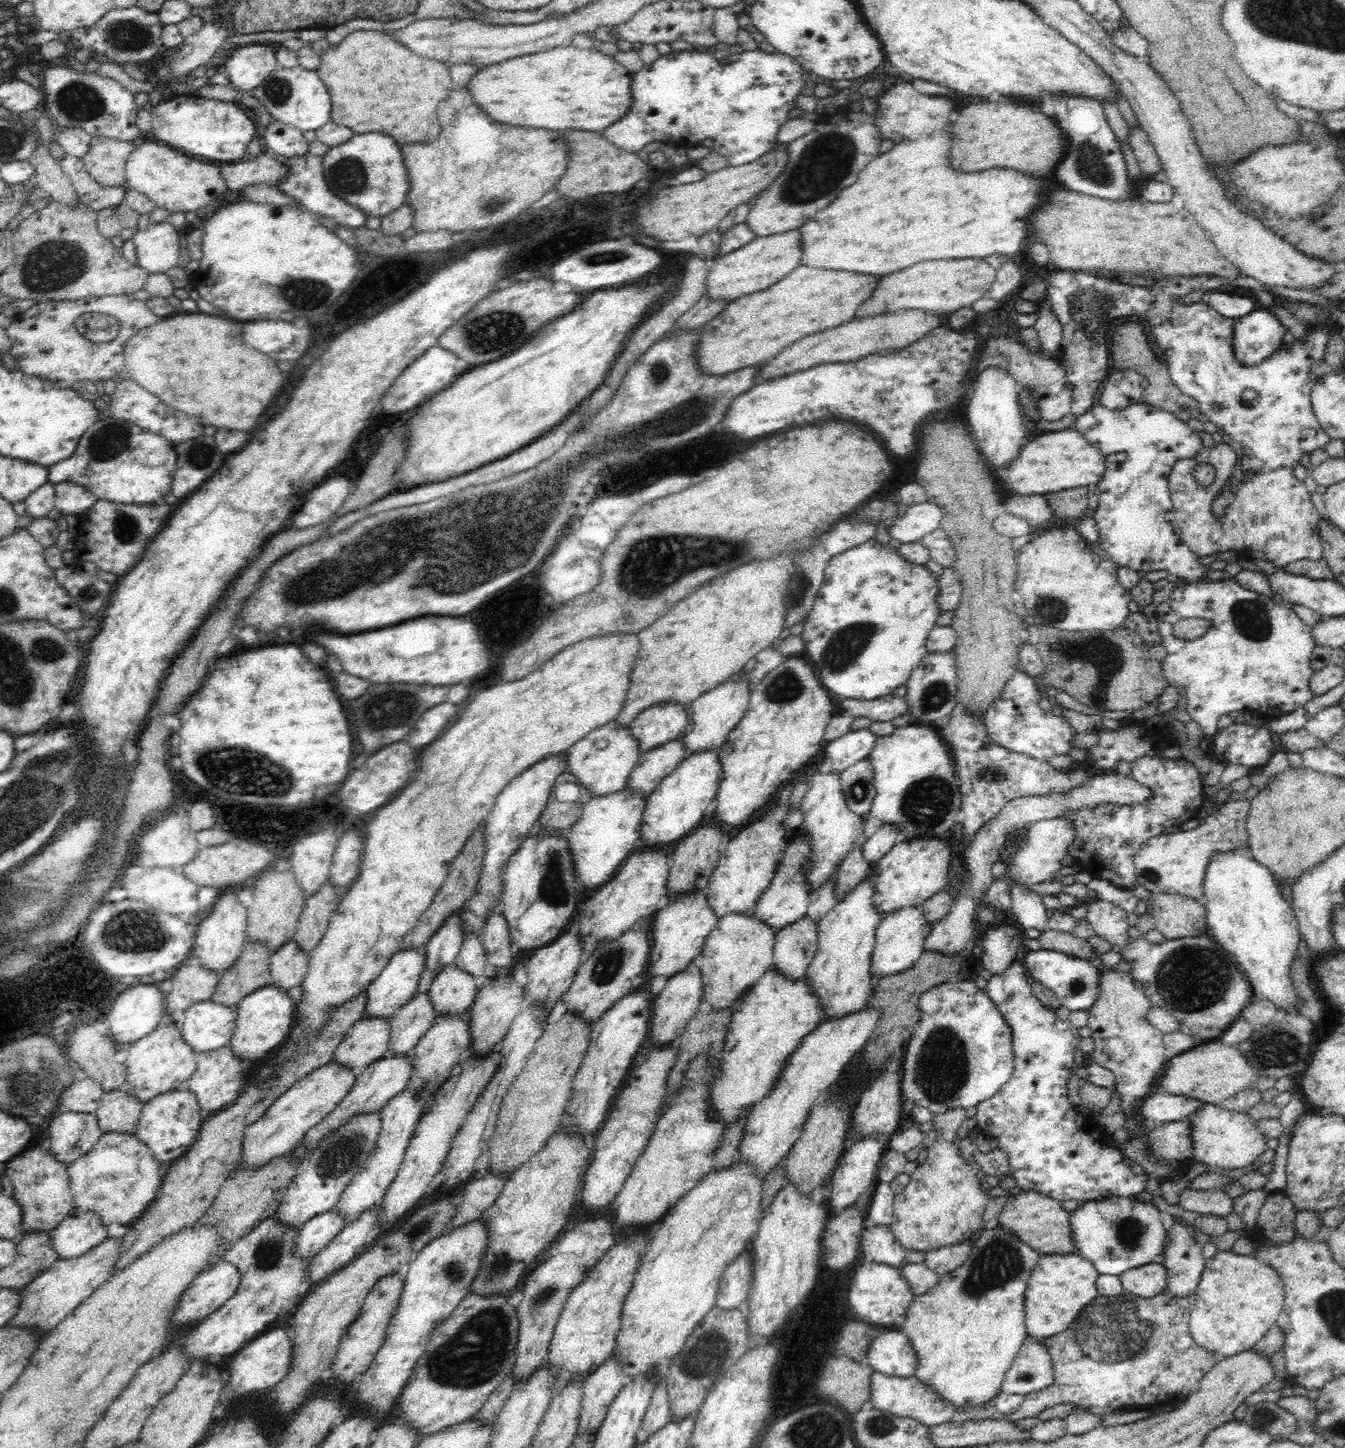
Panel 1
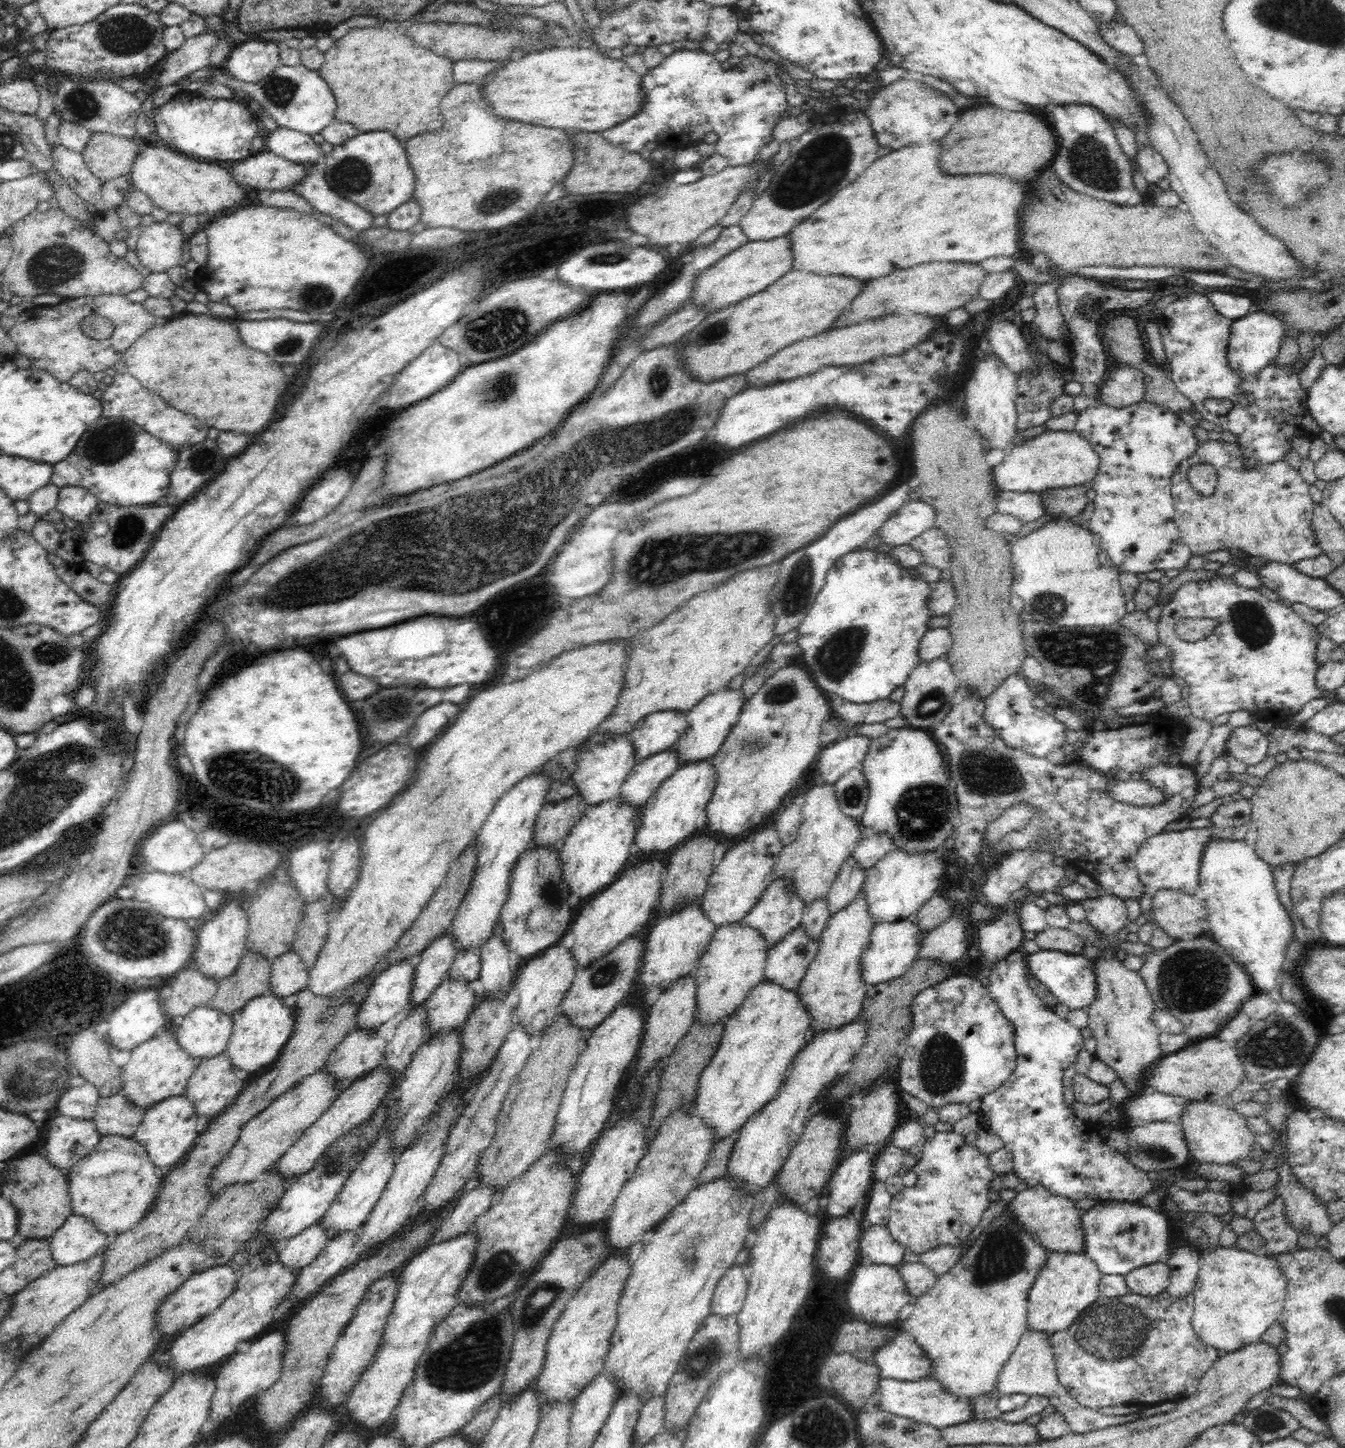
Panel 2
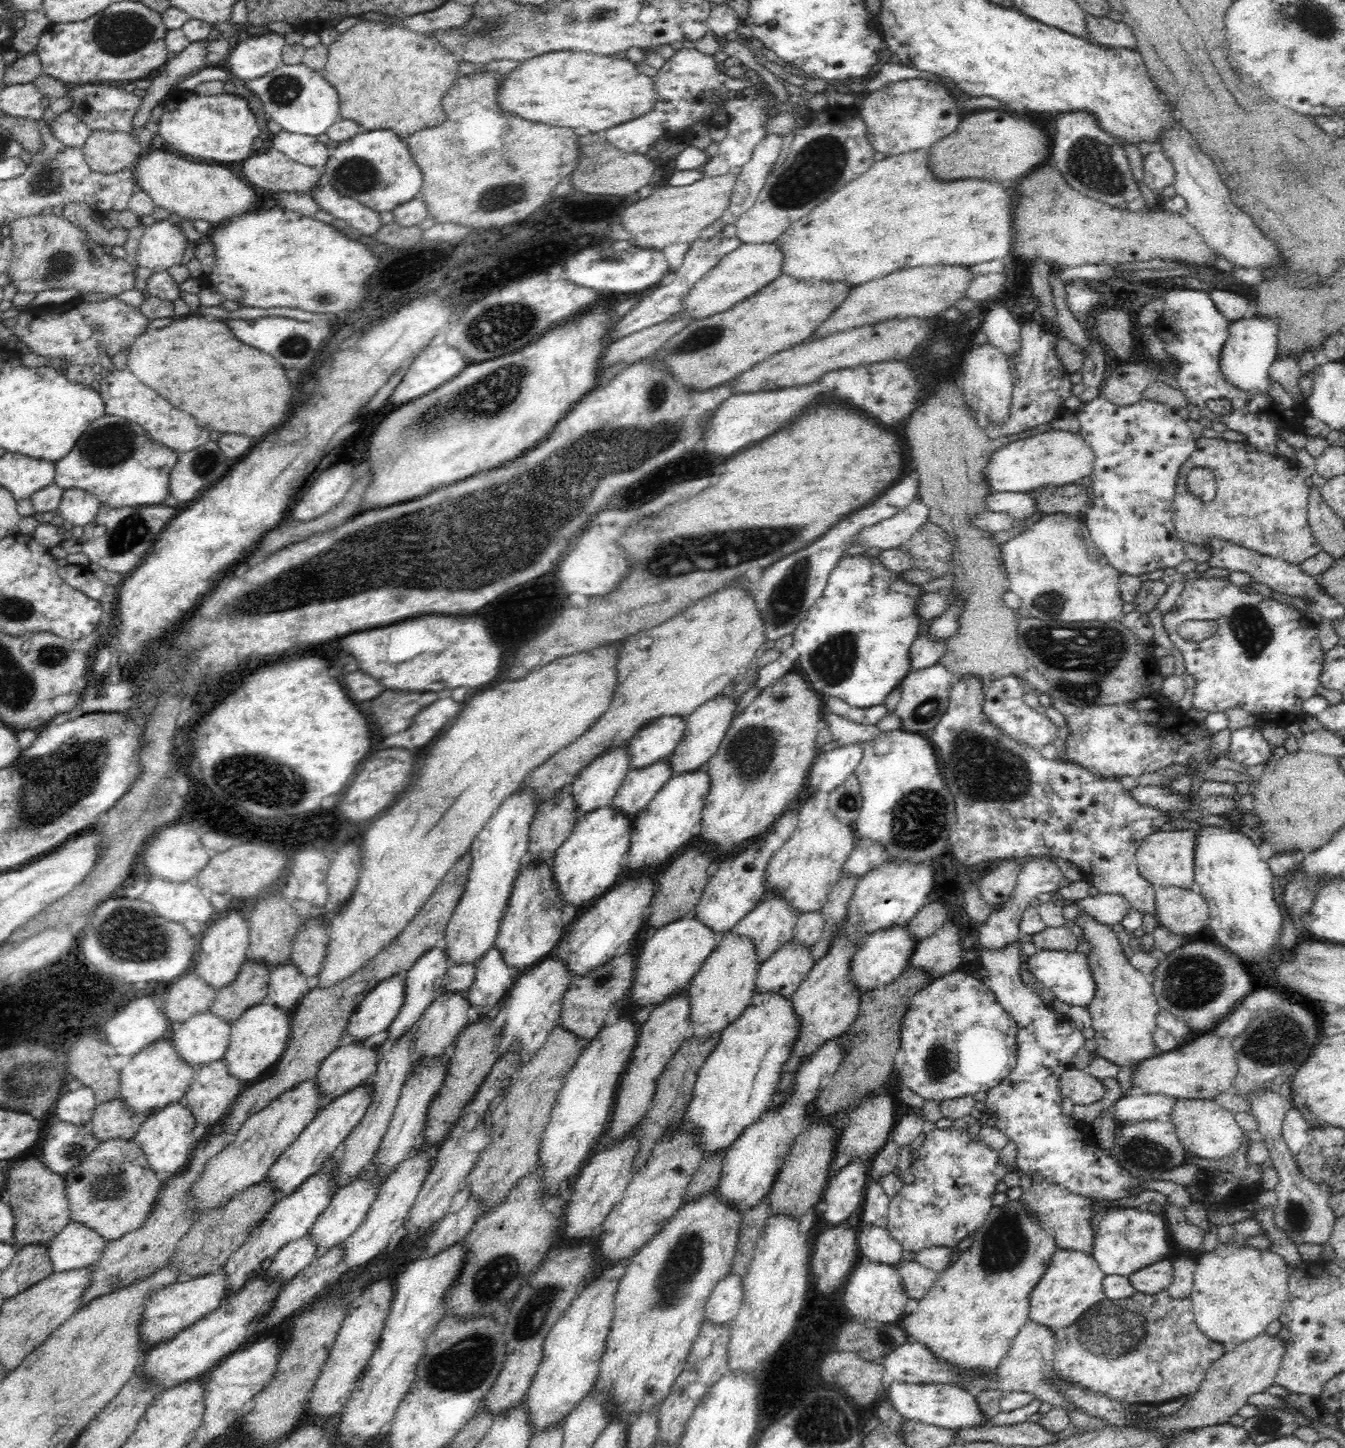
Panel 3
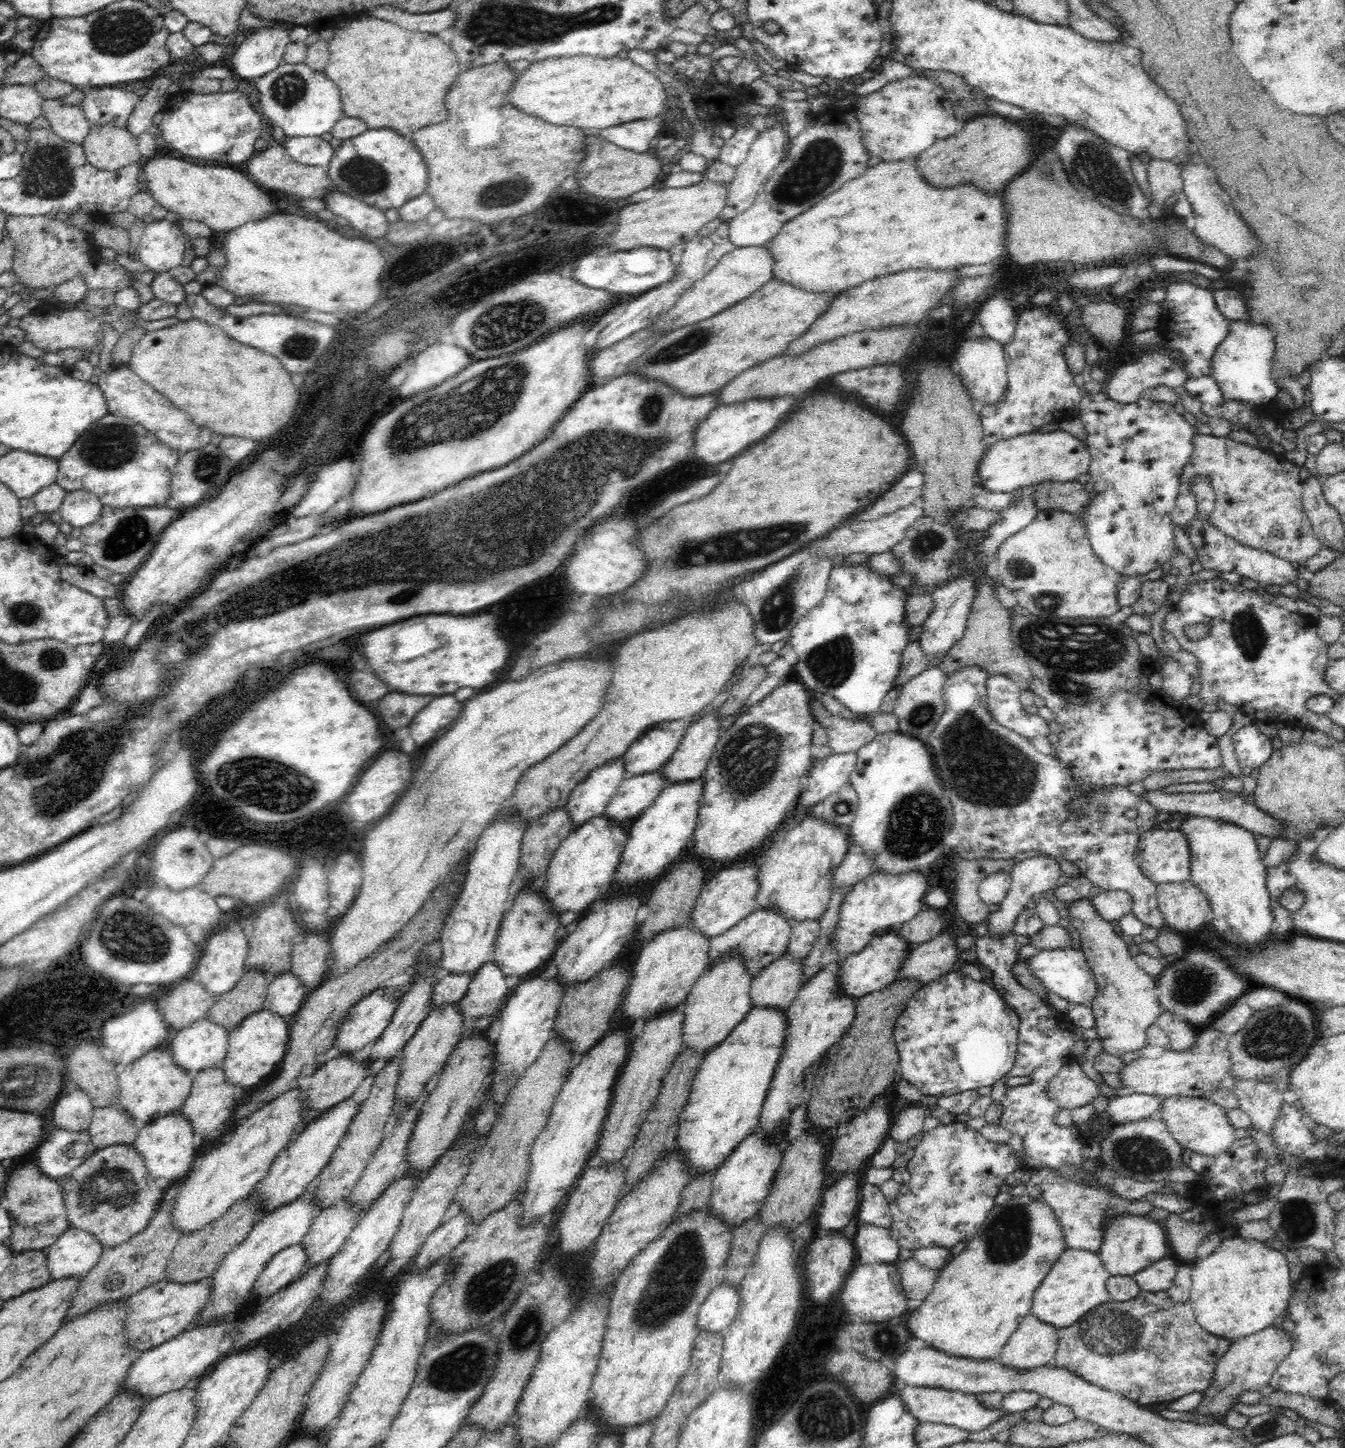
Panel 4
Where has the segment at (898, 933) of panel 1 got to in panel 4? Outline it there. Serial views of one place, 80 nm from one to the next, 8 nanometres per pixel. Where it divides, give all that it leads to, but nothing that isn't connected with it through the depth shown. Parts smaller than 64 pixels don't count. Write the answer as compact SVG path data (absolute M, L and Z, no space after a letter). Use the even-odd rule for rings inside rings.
M882 934L876 936L860 952L848 955L840 963L840 989L856 999L862 998L875 990L880 990L898 978L898 972L908 956L909 945L896 934Z

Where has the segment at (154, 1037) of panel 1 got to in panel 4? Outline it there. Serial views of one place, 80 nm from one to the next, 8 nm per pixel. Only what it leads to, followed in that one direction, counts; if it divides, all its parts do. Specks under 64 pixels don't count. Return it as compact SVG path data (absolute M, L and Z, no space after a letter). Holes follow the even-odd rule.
M167 1044L127 1064L117 1079L120 1087L119 1102L140 1128L168 1111L181 1109L193 1084L192 1075L176 1064Z

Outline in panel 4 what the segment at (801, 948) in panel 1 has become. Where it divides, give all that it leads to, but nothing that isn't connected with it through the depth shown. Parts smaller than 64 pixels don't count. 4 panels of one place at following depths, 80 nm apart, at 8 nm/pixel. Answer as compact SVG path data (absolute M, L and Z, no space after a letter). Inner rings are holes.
M790 953L780 955L765 966L750 986L752 1007L776 1007L786 1010L804 982L804 959L796 959Z

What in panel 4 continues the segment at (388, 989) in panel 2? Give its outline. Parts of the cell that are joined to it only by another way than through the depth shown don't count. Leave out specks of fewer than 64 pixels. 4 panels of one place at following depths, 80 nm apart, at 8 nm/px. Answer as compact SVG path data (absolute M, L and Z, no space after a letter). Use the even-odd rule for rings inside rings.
M384 987L373 990L348 1010L332 1047L339 1046L340 1055L352 1055L368 1042L376 1042L390 1024L399 1003Z

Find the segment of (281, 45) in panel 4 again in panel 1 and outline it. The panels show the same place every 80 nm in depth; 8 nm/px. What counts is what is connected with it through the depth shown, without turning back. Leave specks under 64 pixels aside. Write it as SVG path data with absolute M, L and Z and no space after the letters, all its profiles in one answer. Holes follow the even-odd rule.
M251 43L232 49L222 65L230 85L240 94L250 94L278 68L276 48L269 43Z

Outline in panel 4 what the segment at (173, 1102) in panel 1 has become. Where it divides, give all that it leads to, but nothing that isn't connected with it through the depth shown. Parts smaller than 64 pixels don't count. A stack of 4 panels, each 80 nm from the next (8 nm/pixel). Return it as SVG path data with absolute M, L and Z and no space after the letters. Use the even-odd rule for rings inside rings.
M176 1109L146 1123L139 1130L133 1145L144 1157L146 1169L152 1177L166 1178L172 1183L186 1178L191 1172L191 1164L196 1158L196 1147L192 1143L193 1134L194 1129L190 1121L184 1117L180 1109Z

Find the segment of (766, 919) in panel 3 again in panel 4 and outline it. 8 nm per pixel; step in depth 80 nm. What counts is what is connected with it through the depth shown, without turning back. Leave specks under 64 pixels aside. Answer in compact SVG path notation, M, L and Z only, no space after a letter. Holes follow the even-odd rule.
M757 908L744 920L738 922L736 926L732 926L731 930L710 940L708 964L724 955L738 953L744 959L744 967L746 967L746 971L750 973L750 977L753 979L765 966L786 953L790 936L791 924L788 923L788 919L784 915L780 915L778 911Z

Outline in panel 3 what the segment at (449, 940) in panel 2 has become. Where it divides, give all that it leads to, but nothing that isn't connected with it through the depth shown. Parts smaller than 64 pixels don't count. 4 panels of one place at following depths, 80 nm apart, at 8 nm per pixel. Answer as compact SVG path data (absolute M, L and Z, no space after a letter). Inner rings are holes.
M440 943L438 944L438 947L434 946L428 950L428 952L425 952L412 965L412 968L406 972L404 978L406 985L404 1004L402 1004L398 1016L394 1018L394 1022L392 1022L388 1028L390 1035L393 1037L394 1043L400 1038L400 1036L409 1033L410 1029L414 1029L416 1022L419 1022L422 1018L423 1012L428 1006L430 1006L431 1002L435 1001L448 968L450 968L448 955L446 955L446 951L444 951L444 945Z

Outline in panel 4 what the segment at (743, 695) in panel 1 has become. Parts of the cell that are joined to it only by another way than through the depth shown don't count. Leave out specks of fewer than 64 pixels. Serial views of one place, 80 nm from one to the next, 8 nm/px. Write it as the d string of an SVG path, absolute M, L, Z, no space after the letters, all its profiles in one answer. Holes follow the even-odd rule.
M718 709L687 725L678 750L663 766L666 784L702 778L722 732Z

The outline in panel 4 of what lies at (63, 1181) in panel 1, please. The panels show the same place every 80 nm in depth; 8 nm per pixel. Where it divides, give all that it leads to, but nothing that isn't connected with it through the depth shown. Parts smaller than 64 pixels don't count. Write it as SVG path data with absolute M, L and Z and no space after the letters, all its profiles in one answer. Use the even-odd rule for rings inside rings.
M38 1161L28 1162L9 1170L3 1196L8 1200L8 1212L12 1217L12 1234L8 1244L14 1256L23 1250L40 1250L50 1246L68 1227L66 1205L62 1187L56 1179L42 1173Z

